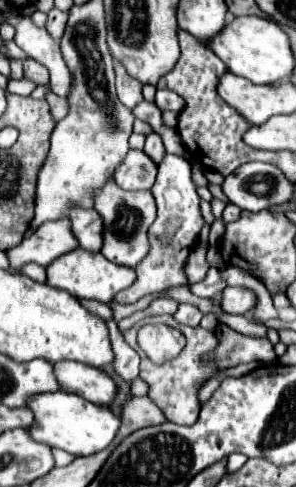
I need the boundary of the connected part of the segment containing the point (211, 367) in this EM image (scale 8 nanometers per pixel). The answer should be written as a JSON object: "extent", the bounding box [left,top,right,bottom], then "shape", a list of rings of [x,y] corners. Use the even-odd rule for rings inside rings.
{"extent":[122,315,218,425],"shape":[[[154,315],[154,317],[146,317],[142,321],[138,321],[132,329],[124,331],[122,333],[126,343],[138,351],[138,355],[142,357],[142,363],[140,363],[140,377],[150,385],[150,391],[148,391],[148,397],[164,411],[164,415],[168,417],[168,421],[172,423],[178,423],[178,425],[192,425],[196,423],[198,419],[198,413],[200,413],[200,401],[198,401],[198,391],[200,387],[204,385],[206,379],[210,379],[216,371],[218,371],[218,365],[214,361],[204,361],[204,355],[208,353],[214,353],[216,345],[218,345],[218,335],[216,331],[208,331],[204,327],[186,327],[182,323],[178,323],[172,315]],[[148,323],[164,323],[164,325],[170,325],[178,331],[184,333],[186,337],[186,347],[180,351],[180,355],[176,359],[170,359],[162,365],[156,365],[150,361],[150,357],[146,357],[146,353],[140,349],[140,345],[136,343],[136,333],[140,331],[140,327],[148,325]]]}

